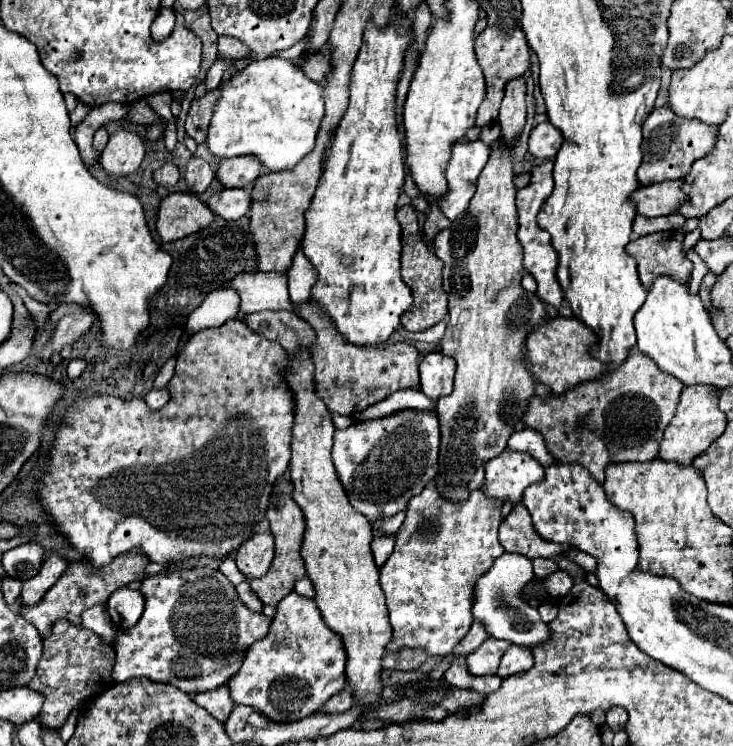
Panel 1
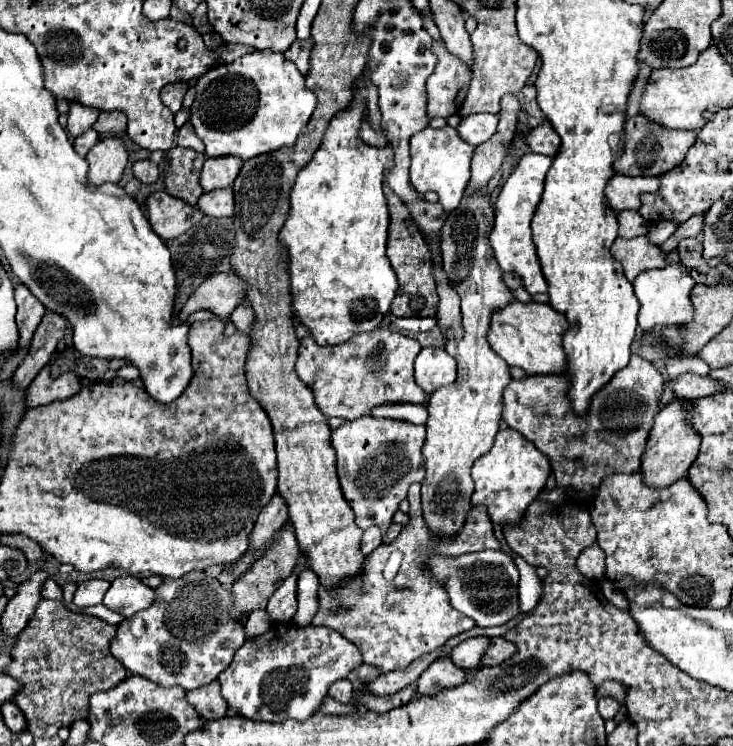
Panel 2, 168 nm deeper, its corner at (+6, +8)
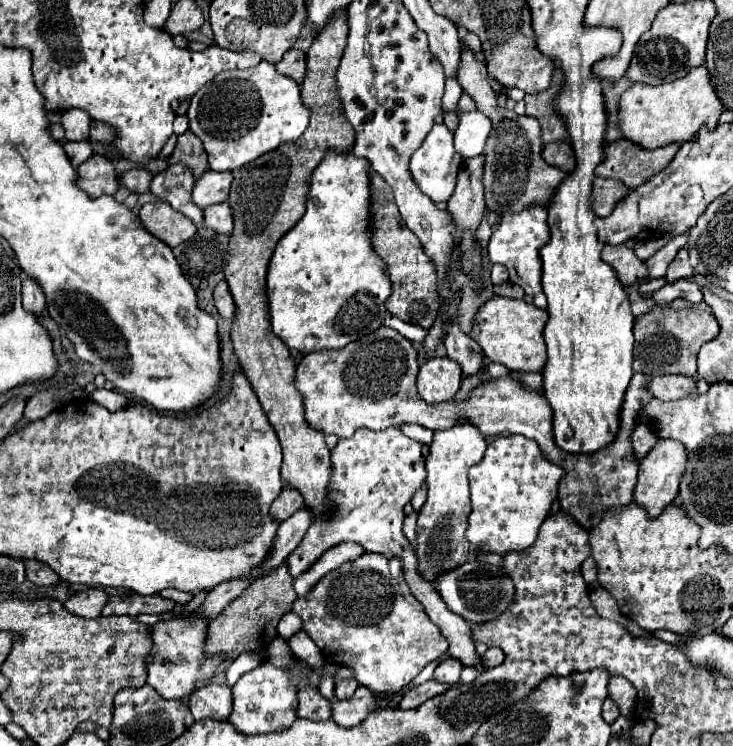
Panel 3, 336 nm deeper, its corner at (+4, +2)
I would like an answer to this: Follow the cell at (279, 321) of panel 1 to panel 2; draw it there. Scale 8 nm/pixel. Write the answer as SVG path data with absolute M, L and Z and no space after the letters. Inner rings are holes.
M244 301L242 305L238 305L238 307L232 311L230 319L234 321L234 325L236 325L238 331L250 333L250 331L254 329L254 309L250 307L250 301Z

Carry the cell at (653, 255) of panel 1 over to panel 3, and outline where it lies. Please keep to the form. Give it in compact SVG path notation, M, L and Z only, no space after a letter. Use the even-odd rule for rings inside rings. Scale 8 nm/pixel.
M604 245L602 249L602 259L614 269L618 281L628 287L638 279L644 279L648 269L646 263L640 261L632 249L626 245Z

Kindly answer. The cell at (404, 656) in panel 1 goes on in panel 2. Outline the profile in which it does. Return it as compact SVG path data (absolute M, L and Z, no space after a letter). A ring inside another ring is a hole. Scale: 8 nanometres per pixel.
M286 621L272 623L264 635L248 637L230 667L218 675L218 681L228 705L252 721L304 721L320 709L330 685L346 679L360 665L360 651L334 629L300 627L294 621Z

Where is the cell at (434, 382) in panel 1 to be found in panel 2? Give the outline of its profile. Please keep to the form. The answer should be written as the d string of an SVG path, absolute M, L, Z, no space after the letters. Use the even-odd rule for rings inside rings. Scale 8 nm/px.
M426 347L418 353L416 361L416 383L430 395L432 391L454 383L456 361L442 347Z

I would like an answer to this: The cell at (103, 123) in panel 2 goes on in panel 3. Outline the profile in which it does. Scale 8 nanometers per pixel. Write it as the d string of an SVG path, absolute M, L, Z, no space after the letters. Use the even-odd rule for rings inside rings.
M92 121L90 125L90 141L100 141L100 143L110 143L114 139L112 127L100 121Z

